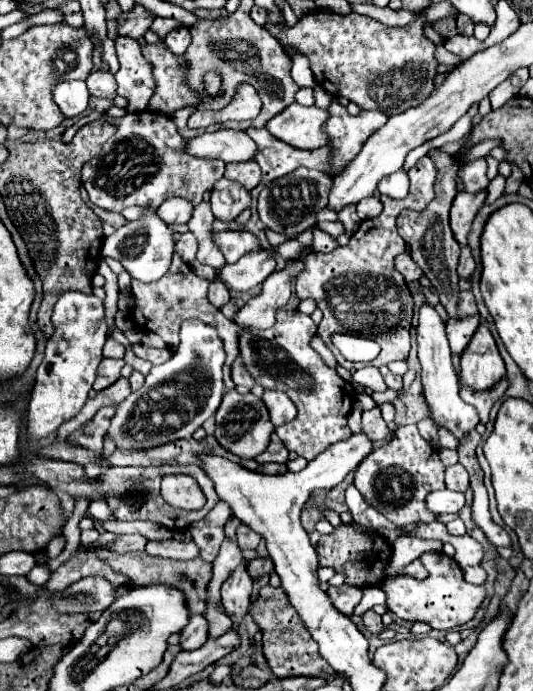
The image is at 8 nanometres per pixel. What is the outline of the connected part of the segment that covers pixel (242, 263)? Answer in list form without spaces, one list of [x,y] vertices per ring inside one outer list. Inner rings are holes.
[[[263,249],[257,253],[245,255],[233,265],[225,265],[215,279],[227,285],[231,291],[241,293],[241,291],[251,291],[257,285],[261,285],[273,271],[275,271],[273,251]]]

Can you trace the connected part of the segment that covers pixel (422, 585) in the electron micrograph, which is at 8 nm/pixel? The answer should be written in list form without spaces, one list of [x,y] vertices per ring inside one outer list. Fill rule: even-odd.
[[[441,551],[423,553],[419,557],[419,561],[429,571],[427,579],[419,581],[409,575],[399,575],[399,577],[383,583],[383,591],[387,593],[389,611],[393,611],[397,617],[401,617],[405,621],[413,621],[413,623],[425,621],[433,629],[445,629],[445,631],[467,623],[475,615],[477,607],[481,605],[481,601],[485,597],[485,589],[467,583],[463,579],[463,573],[461,573],[459,565],[455,563],[455,559],[447,557]]]

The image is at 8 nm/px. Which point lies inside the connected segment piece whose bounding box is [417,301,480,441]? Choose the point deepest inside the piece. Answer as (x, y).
(440, 386)

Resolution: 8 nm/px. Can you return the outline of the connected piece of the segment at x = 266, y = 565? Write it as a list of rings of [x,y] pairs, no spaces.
[[[269,557],[249,561],[247,565],[249,565],[249,567],[247,567],[247,571],[249,571],[249,575],[251,575],[253,579],[255,579],[255,577],[259,577],[259,575],[265,575],[265,573],[271,573],[271,571],[273,571],[273,563],[271,563],[271,559],[269,559]]]

